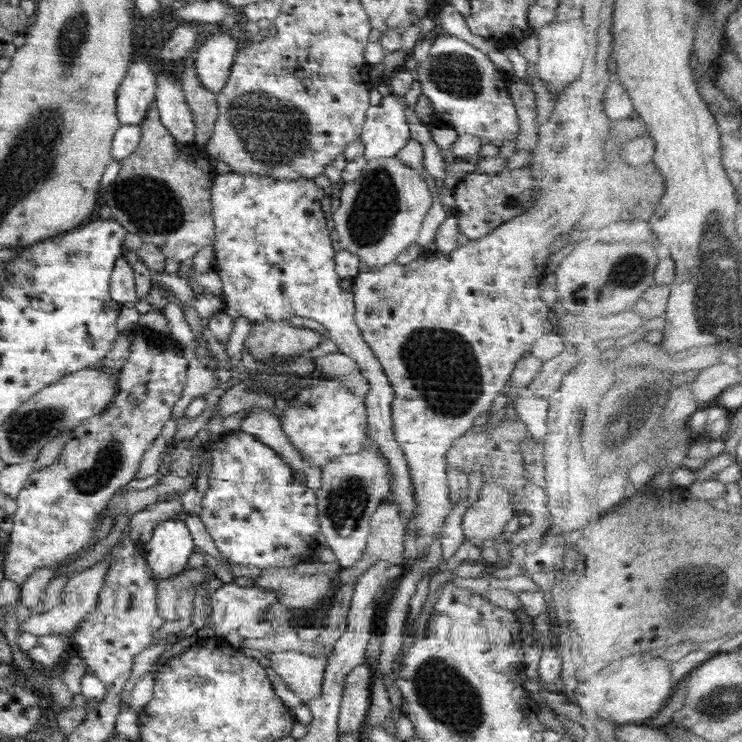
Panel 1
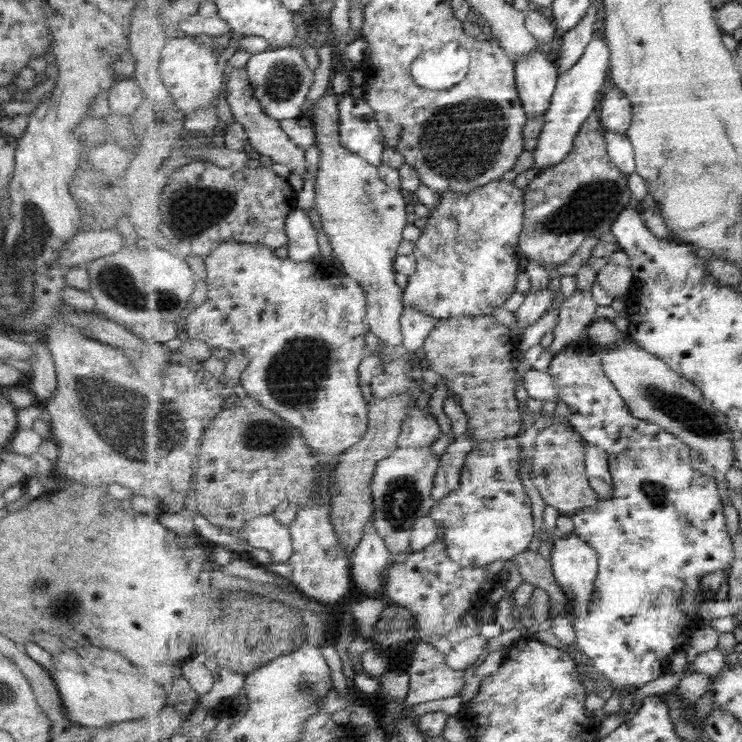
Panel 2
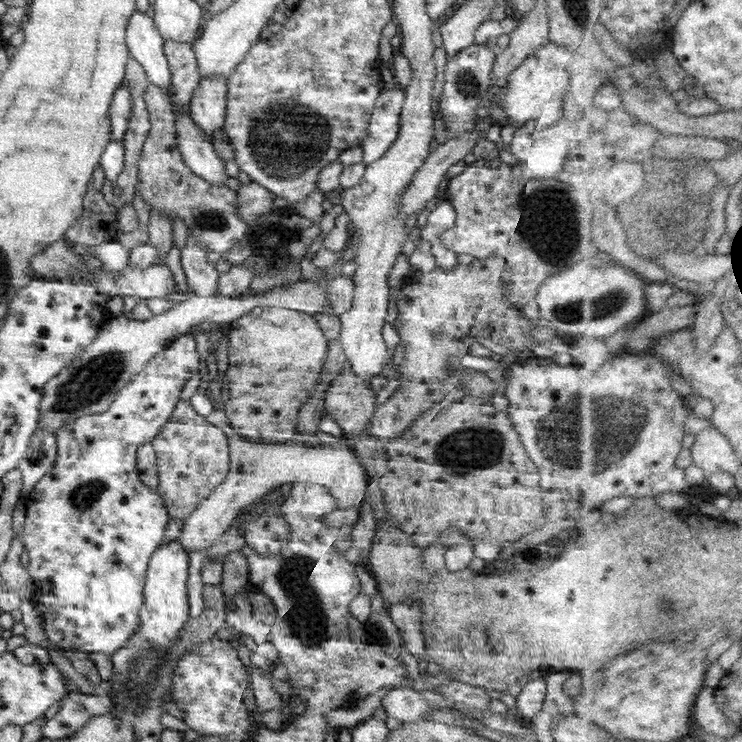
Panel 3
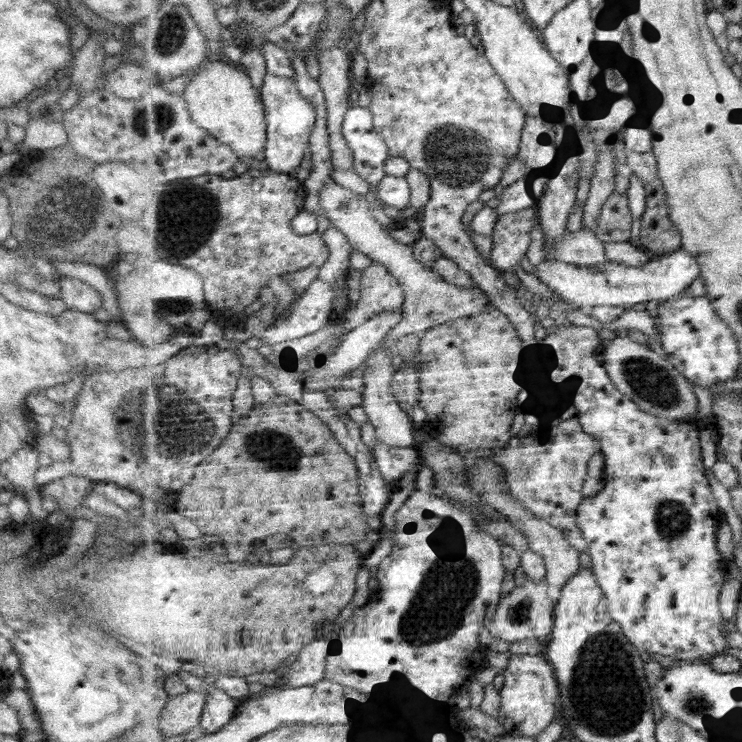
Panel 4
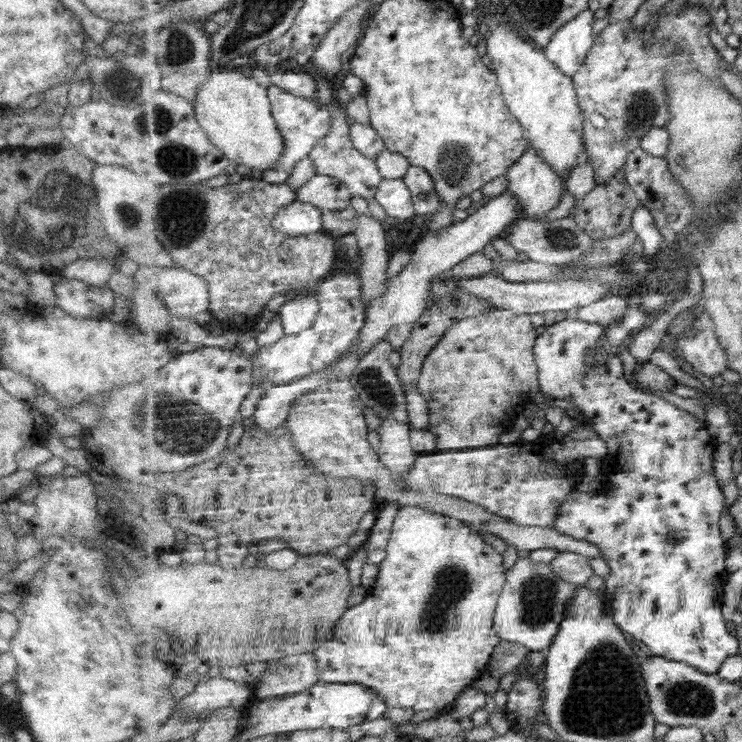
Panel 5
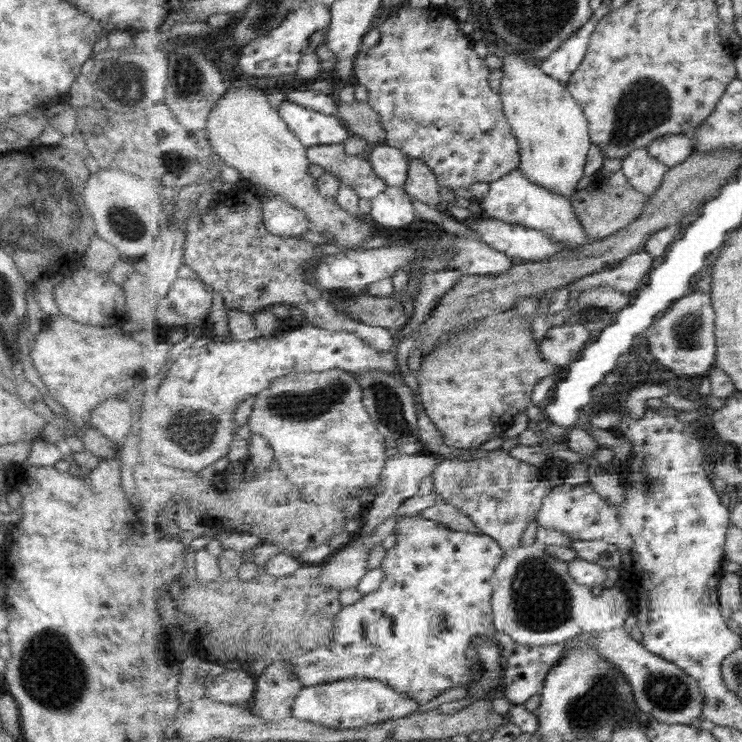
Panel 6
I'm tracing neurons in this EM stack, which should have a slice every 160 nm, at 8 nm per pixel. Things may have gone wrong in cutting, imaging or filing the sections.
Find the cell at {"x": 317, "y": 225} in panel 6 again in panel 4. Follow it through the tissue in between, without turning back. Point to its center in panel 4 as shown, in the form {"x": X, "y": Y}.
{"x": 221, "y": 98}

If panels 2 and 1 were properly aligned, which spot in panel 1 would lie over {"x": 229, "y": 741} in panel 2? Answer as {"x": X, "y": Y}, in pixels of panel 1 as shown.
{"x": 512, "y": 741}

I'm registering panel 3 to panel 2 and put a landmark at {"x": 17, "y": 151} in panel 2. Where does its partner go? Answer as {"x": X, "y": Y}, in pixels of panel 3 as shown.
{"x": 720, "y": 159}

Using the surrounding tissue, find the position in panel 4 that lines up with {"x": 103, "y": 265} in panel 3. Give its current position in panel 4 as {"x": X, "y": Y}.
{"x": 642, "y": 273}

